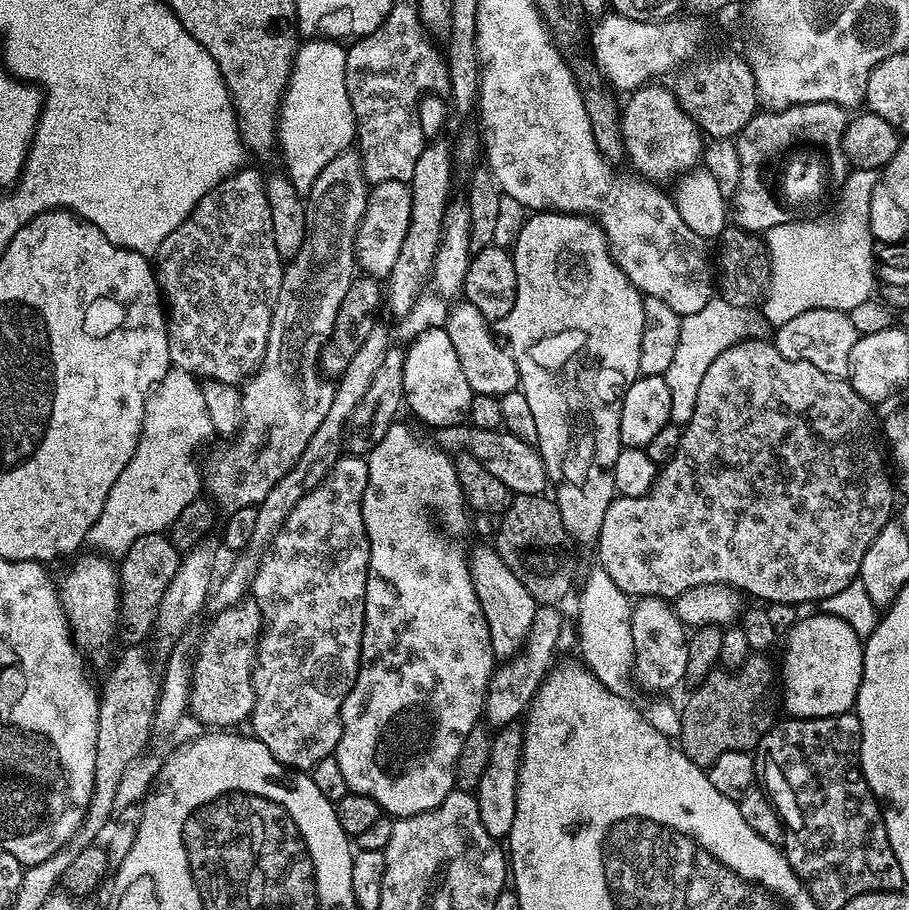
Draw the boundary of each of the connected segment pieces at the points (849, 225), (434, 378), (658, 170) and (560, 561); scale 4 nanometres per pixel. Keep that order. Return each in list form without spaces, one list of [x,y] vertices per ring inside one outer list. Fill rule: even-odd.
[[[857,168],[849,172],[849,176],[844,180],[844,189],[840,192],[841,208],[833,216],[820,216],[817,220],[790,218],[782,226],[774,226],[763,233],[762,239],[768,248],[769,280],[758,311],[766,317],[769,325],[785,324],[790,322],[790,318],[806,314],[806,310],[815,308],[849,313],[854,310],[854,306],[873,299],[877,261],[874,259],[874,239],[870,224],[870,198],[878,176],[870,169]]]
[[[443,328],[428,329],[407,345],[404,354],[404,404],[432,430],[449,428],[468,420],[474,393],[470,382],[462,375],[458,353]]]
[[[639,87],[627,97],[628,105],[623,105],[620,114],[621,138],[624,139],[627,163],[632,163],[631,167],[641,177],[661,182],[674,172],[680,174],[691,169],[701,159],[702,133],[682,110],[682,106],[678,106],[675,91],[671,87],[650,87]]]
[[[541,494],[513,495],[512,504],[499,517],[500,529],[496,532],[496,553],[510,566],[514,578],[530,590],[537,605],[556,606],[568,596],[572,578],[576,574],[577,545],[572,543],[566,526],[562,526],[562,514],[556,509],[555,499]]]

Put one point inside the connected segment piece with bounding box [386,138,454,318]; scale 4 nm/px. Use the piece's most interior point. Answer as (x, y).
(431, 186)

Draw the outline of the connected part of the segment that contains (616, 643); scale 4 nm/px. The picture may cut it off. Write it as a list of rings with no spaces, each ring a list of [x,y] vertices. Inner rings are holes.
[[[599,566],[588,576],[588,582],[580,594],[580,652],[583,663],[614,694],[631,697],[632,680],[634,684],[634,638],[630,634],[630,618],[633,601]]]

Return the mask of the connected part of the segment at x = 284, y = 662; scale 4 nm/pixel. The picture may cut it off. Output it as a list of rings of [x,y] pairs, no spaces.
[[[351,454],[341,455],[333,464],[323,482],[314,486],[290,510],[284,524],[276,531],[276,535],[268,541],[260,556],[260,564],[256,567],[256,573],[250,585],[250,596],[258,602],[262,627],[260,640],[256,644],[256,663],[252,666],[252,685],[254,686],[254,706],[250,721],[252,723],[252,735],[264,743],[278,758],[278,762],[286,768],[293,770],[311,770],[322,762],[322,758],[335,753],[340,735],[342,734],[342,706],[354,686],[354,682],[360,673],[360,647],[362,646],[362,634],[364,633],[364,611],[366,610],[366,582],[368,581],[368,567],[370,566],[370,542],[366,534],[366,526],[362,518],[362,498],[366,494],[368,485],[368,462],[365,457]]]

